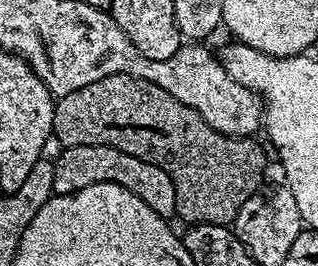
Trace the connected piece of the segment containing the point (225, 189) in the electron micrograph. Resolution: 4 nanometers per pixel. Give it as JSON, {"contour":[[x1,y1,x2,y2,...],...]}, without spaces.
{"contour":[[107,75,102,77,102,81,94,81,82,89,74,89,74,93,59,96,55,100,55,104,52,133,55,142,60,142,61,148,77,147,78,145,106,145,110,149,122,149,122,153,130,153,130,157,139,157,141,161,150,161,150,165,158,165,158,169,162,169,162,173,166,173,166,177,170,177,170,181,174,181,176,215,179,218,184,218,185,224,209,223,219,227,235,224,238,209,242,209,242,205,246,205,246,201,255,191,259,191,261,187,265,186,264,170,268,167,268,159,264,156,263,149,255,143,257,141,255,138,234,137,226,133,218,133,218,129,210,129,210,125,206,125,206,121,202,121,202,117,197,111,190,109,190,105,182,105,182,101,178,101,178,97,170,97,170,93,166,93,166,89,158,89,158,85,145,79,130,77,129,75]]}

